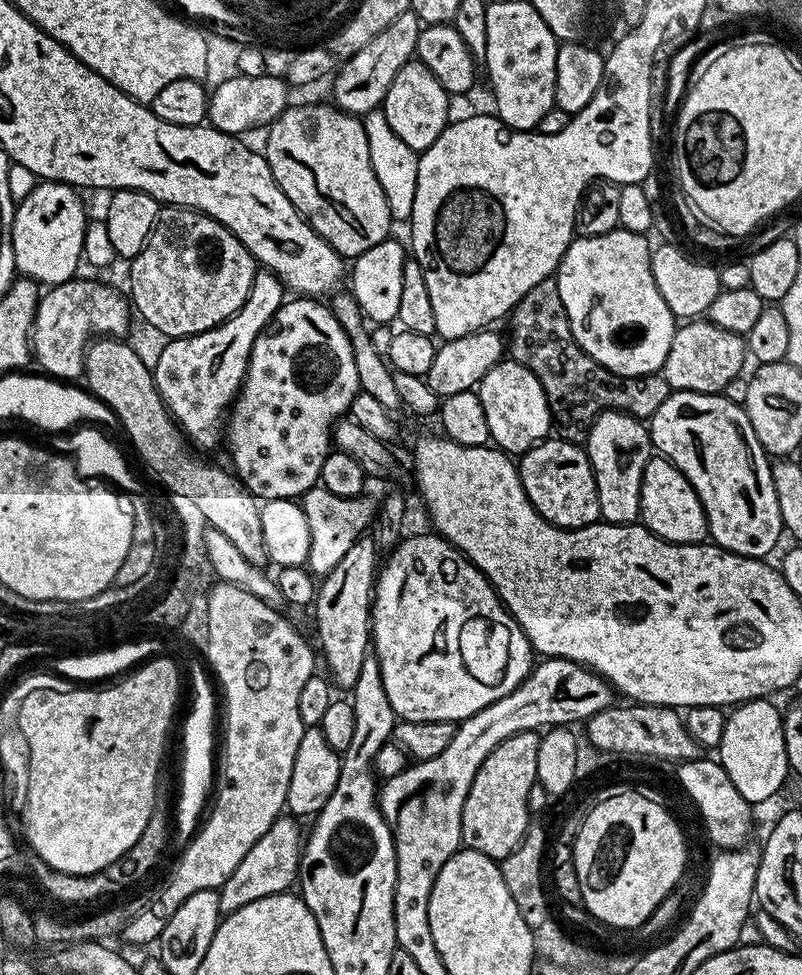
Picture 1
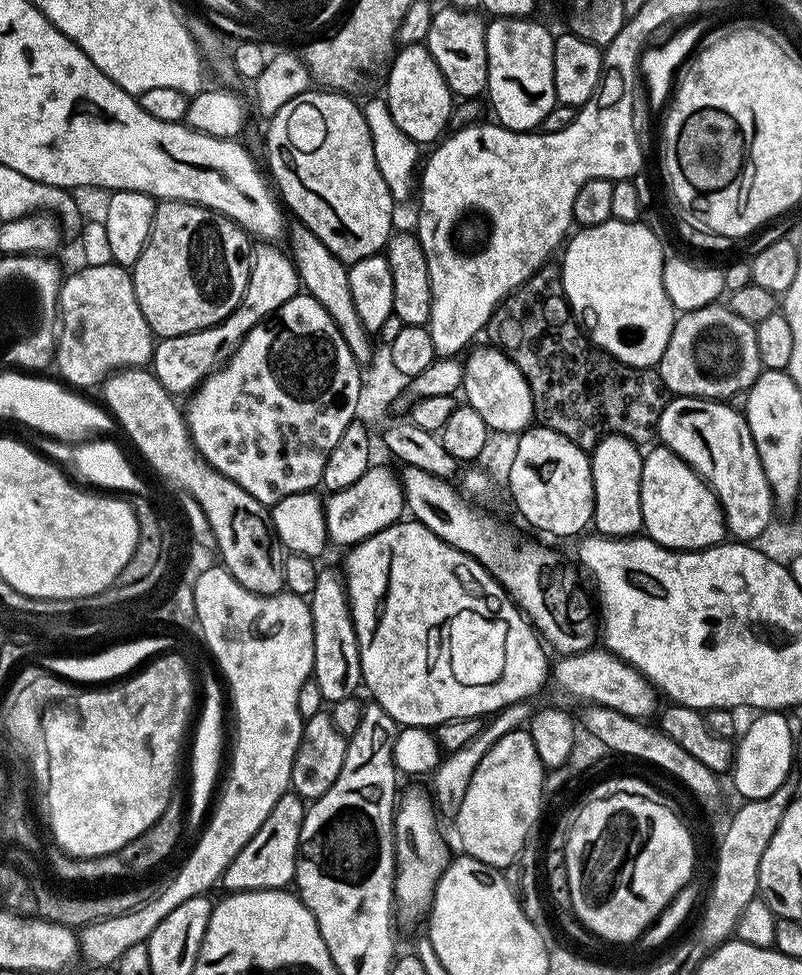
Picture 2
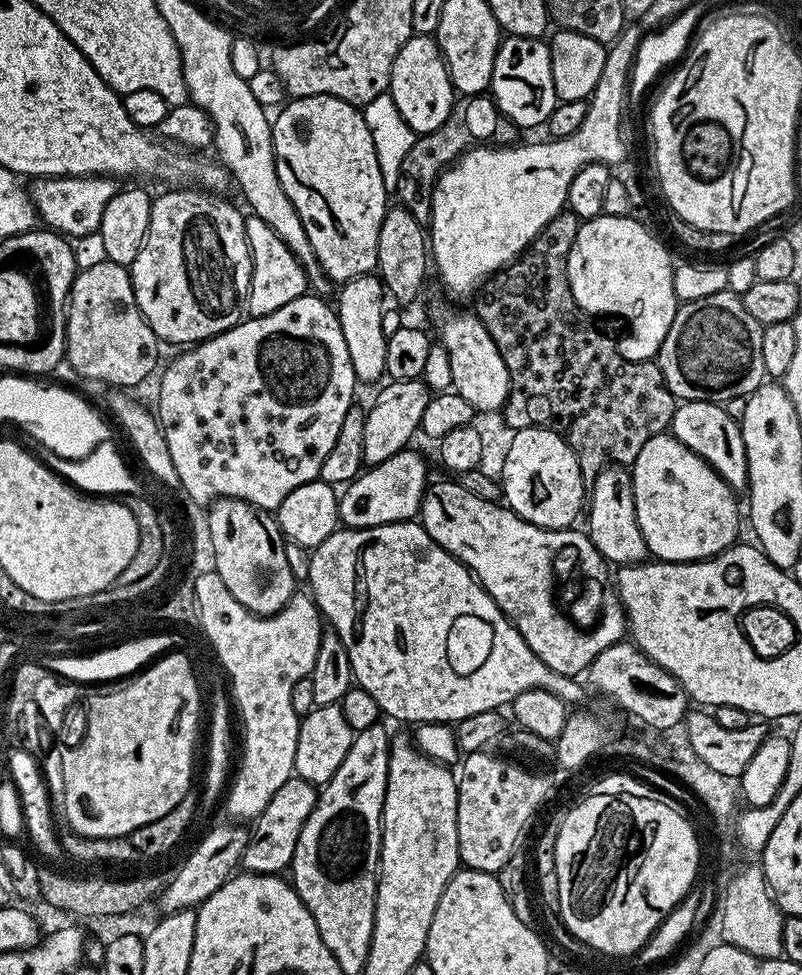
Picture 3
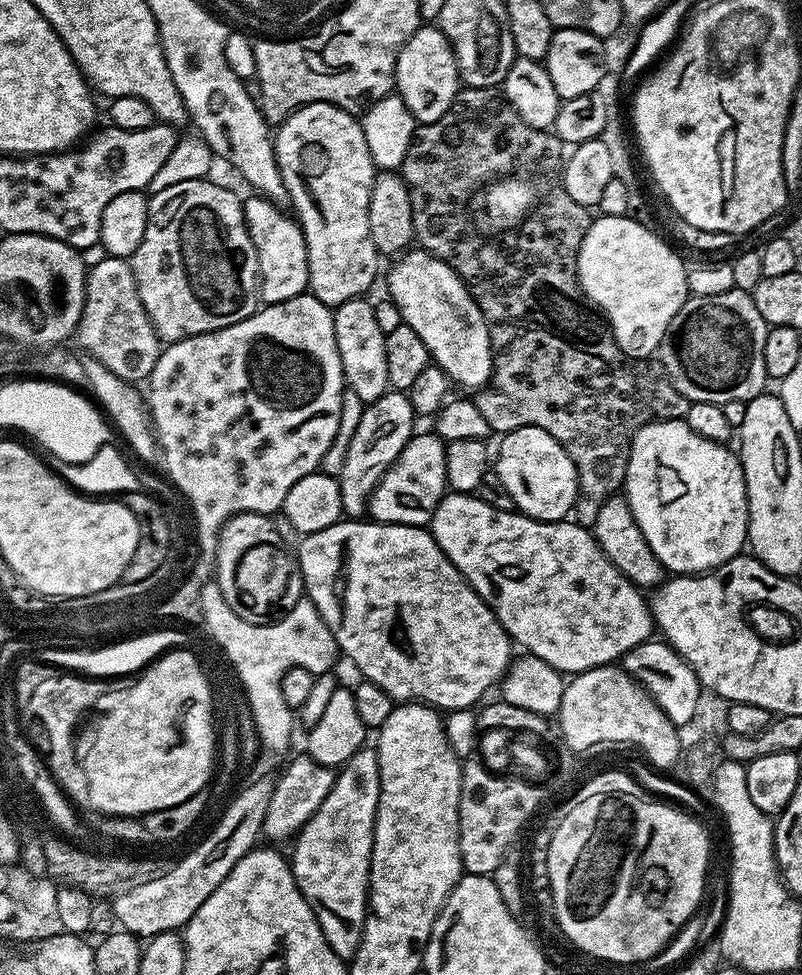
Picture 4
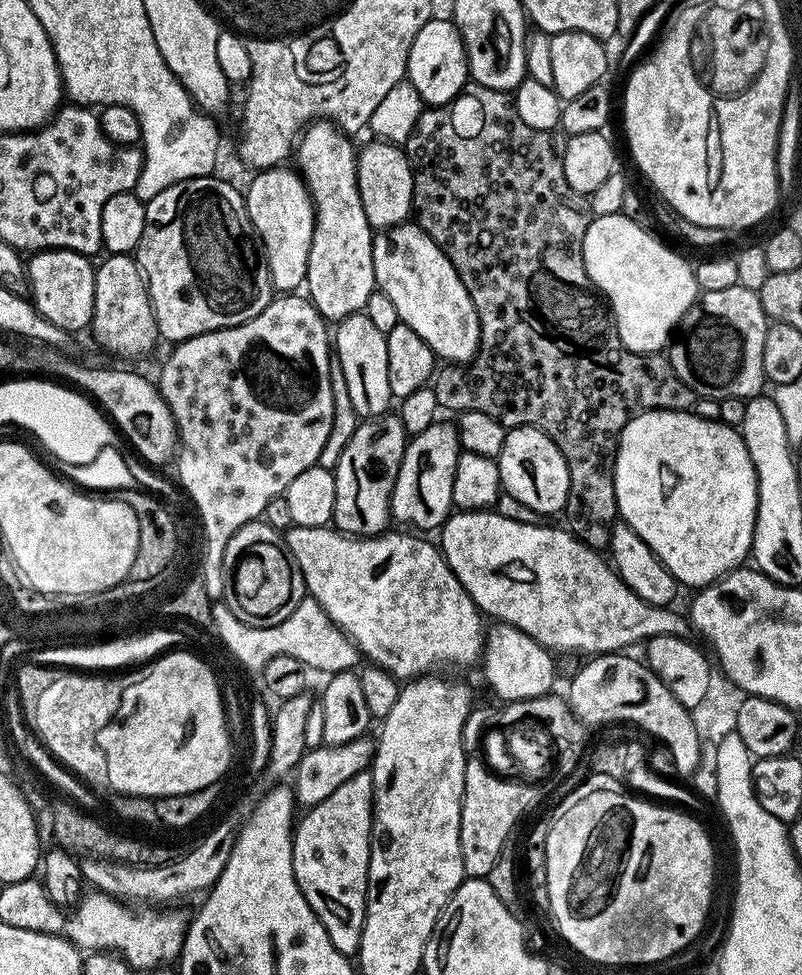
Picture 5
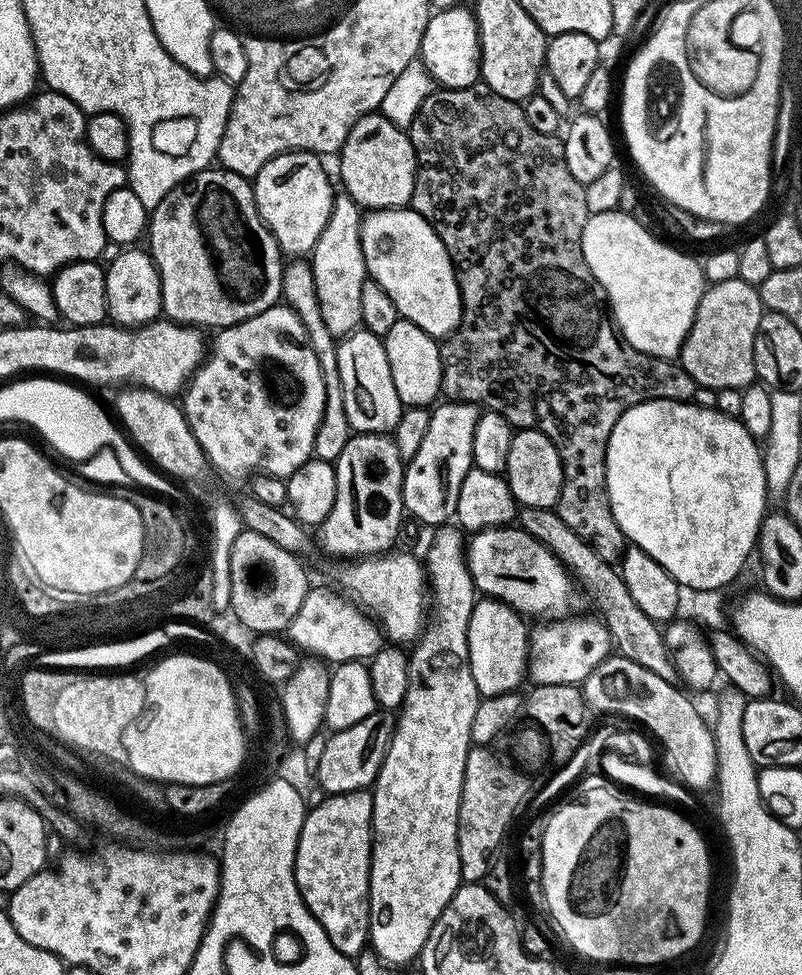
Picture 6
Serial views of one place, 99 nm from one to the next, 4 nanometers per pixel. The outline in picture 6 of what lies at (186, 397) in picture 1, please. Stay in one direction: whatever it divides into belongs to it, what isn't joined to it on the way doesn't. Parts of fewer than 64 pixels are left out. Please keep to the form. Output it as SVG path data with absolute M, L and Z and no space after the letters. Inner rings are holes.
M283 152L270 158L266 166L262 166L262 170L258 170L258 174L251 181L258 214L265 226L271 230L276 245L280 247L285 257L307 257L330 218L334 191L332 192L332 180L328 177L323 163L325 164L325 161L314 152Z

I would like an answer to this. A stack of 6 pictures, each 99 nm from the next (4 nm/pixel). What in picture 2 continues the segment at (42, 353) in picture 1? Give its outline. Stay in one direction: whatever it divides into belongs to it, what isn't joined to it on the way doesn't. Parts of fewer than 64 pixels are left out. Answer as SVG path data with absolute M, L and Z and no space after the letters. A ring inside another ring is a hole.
M115 262L102 266L80 266L73 276L65 275L60 286L60 307L58 309L59 331L56 333L56 350L54 353L54 368L60 371L59 379L65 385L71 386L76 390L84 390L80 388L92 388L103 385L104 381L118 372L122 368L144 368L151 361L152 350L154 347L154 333L152 327L146 322L146 318L142 314L142 306L138 306L138 298L134 294L134 282L132 281L131 271L127 267L121 266Z

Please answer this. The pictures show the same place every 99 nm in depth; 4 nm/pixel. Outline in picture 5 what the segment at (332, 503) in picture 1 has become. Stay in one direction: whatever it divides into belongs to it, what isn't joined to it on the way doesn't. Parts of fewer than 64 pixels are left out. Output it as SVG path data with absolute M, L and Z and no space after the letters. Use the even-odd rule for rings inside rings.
M452 422L431 424L426 426L426 430L422 430L422 434L409 439L392 491L391 519L395 523L397 520L398 523L404 524L400 526L407 526L412 530L436 530L443 525L454 511L454 470L458 466L461 451L456 426Z

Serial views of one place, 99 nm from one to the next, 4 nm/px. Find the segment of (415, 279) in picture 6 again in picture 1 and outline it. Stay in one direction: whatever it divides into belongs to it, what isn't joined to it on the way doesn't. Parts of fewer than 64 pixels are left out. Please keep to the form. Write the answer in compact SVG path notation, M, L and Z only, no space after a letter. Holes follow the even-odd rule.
M501 362L493 366L480 379L478 395L482 402L482 410L486 410L486 426L490 426L490 440L495 447L509 454L523 454L549 435L554 428L552 411L548 405L546 394L542 390L542 382L534 378L534 374L526 366L515 362Z

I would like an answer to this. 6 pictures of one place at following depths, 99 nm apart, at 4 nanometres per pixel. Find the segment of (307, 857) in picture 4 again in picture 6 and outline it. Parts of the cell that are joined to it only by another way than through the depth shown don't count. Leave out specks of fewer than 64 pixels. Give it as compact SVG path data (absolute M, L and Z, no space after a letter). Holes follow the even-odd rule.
M338 793L327 795L320 806L308 808L304 825L300 831L300 841L296 847L296 885L304 905L314 914L314 918L326 930L330 942L343 956L353 958L365 951L368 938L368 879L372 865L372 793Z

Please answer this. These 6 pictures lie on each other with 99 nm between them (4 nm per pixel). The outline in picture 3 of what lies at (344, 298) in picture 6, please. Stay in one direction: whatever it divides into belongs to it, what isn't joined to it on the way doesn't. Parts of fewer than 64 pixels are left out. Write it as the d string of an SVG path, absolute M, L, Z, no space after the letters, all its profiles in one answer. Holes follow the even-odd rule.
M297 96L276 113L272 145L278 182L298 210L318 262L333 282L369 275L376 267L378 230L390 207L390 189L382 182L374 138L370 138L363 111L342 98Z

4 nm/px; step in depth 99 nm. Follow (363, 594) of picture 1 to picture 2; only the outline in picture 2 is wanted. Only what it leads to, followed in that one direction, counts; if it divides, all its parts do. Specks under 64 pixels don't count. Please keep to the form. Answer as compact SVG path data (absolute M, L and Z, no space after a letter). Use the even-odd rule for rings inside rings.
M321 567L317 571L314 590L307 597L310 614L314 622L314 666L311 679L318 682L322 698L329 705L342 698L356 696L362 688L360 679L360 655L358 638L352 621L352 611L348 605L348 591L344 588L344 577L339 571Z

